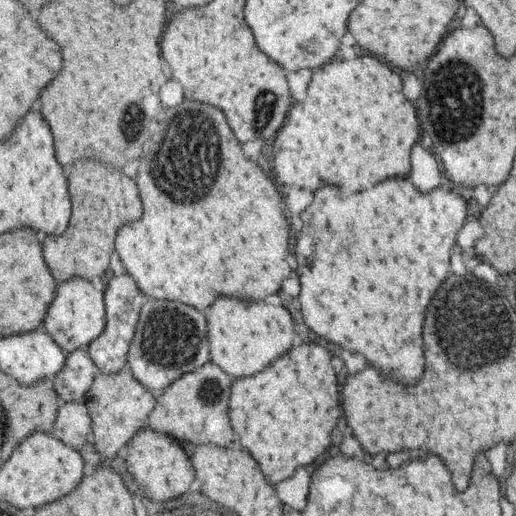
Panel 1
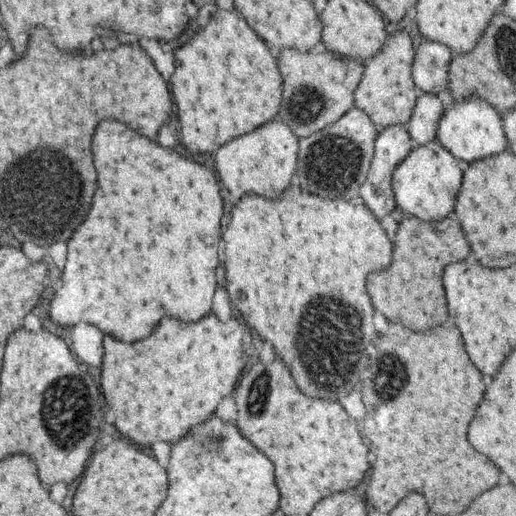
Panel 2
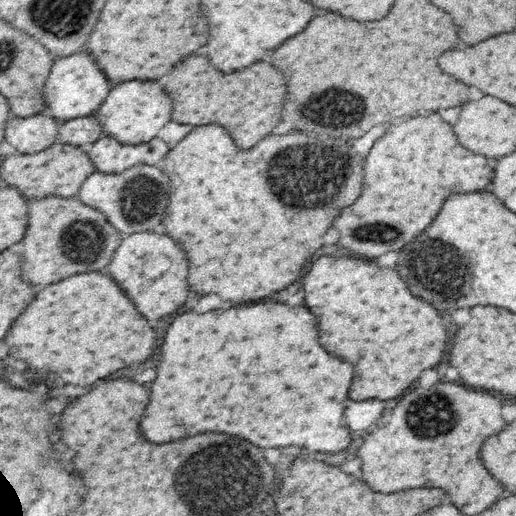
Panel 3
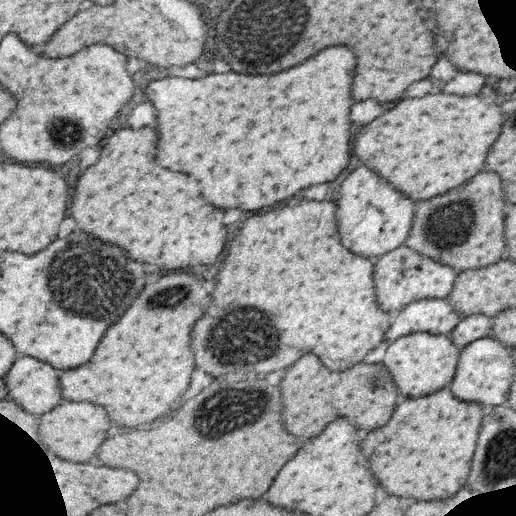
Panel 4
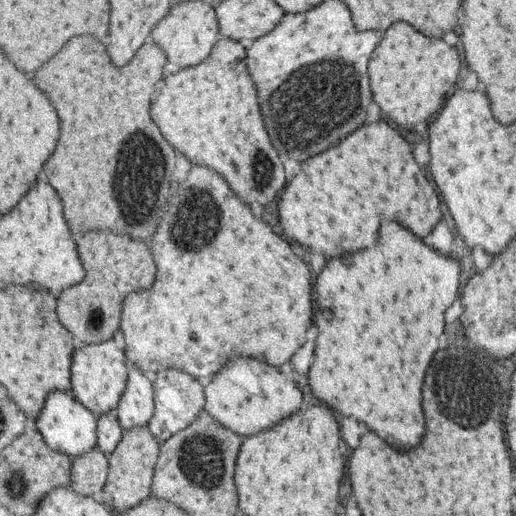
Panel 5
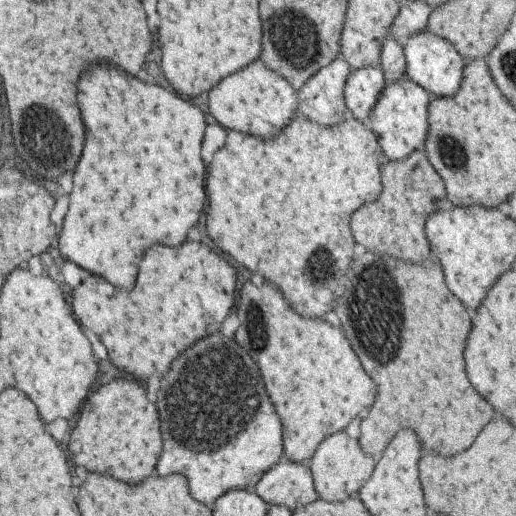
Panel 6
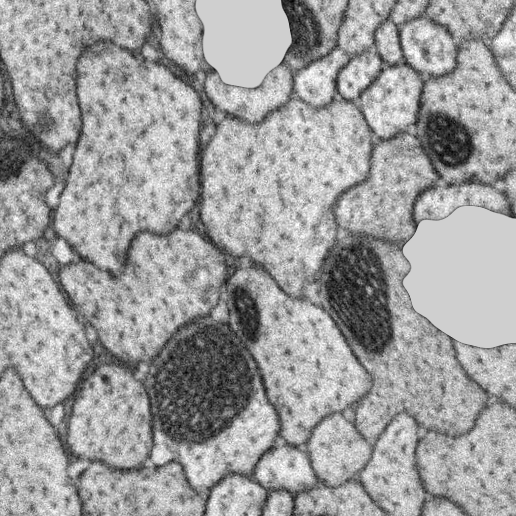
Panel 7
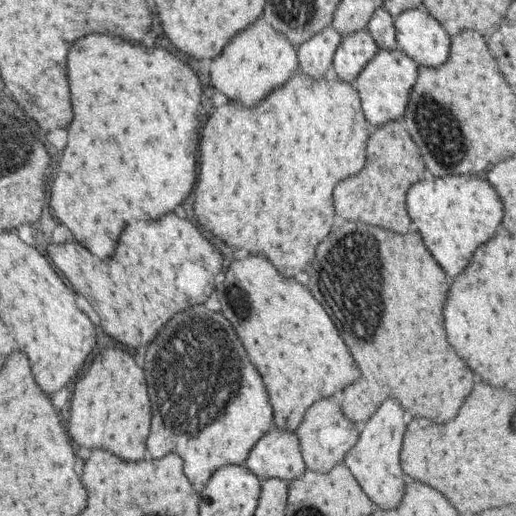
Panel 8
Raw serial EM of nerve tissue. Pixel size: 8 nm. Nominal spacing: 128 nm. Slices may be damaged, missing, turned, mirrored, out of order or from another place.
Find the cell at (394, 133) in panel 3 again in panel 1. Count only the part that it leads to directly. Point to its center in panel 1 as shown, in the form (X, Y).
(211, 48)

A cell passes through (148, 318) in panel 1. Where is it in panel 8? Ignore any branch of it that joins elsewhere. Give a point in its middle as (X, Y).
(313, 58)

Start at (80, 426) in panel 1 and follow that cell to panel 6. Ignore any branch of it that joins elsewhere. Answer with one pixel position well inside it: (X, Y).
(411, 20)

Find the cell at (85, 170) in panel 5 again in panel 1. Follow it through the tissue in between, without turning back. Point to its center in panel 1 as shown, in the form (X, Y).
(104, 104)

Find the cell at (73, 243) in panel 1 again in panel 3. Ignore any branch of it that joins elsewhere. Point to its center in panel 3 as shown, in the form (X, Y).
(248, 103)

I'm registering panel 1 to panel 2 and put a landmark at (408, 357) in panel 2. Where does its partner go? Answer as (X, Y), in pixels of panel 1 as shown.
(112, 153)

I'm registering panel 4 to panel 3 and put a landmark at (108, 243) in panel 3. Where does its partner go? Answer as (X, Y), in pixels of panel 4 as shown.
(406, 241)

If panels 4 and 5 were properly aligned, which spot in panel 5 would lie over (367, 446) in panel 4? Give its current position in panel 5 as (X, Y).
(36, 278)

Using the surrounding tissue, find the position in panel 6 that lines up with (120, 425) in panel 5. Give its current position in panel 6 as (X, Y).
(385, 84)

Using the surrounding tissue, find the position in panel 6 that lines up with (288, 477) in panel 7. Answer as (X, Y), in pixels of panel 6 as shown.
(285, 478)

